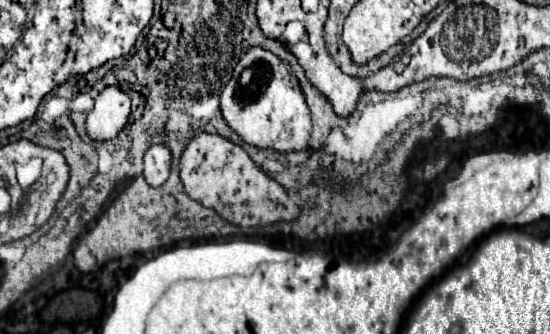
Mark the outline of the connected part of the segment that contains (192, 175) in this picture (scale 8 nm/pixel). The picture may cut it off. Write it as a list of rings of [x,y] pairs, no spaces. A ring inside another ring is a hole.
[[[200,133],[186,145],[180,157],[180,179],[194,201],[214,209],[224,221],[238,227],[262,227],[278,221],[292,223],[302,211],[288,191],[270,179],[240,145],[220,135]]]

